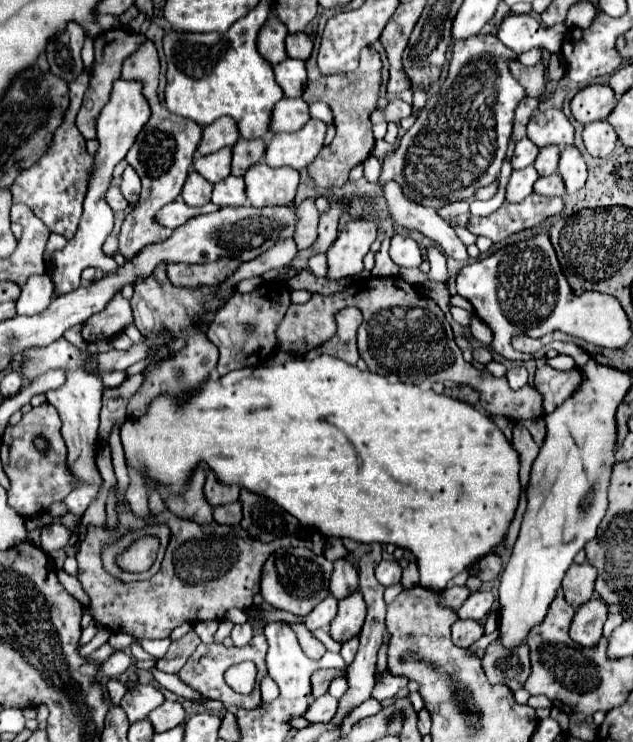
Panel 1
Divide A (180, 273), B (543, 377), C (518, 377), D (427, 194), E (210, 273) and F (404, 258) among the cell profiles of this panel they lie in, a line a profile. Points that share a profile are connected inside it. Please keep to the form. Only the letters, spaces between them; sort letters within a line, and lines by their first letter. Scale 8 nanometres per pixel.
A E
B
C
D
F

